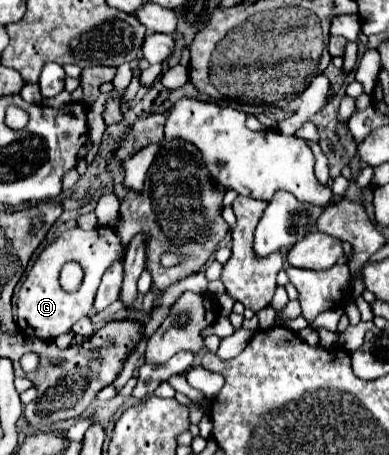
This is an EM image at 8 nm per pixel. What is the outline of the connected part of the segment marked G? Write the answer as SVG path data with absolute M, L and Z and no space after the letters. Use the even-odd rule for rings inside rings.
M99 227L91 231L83 229L69 229L59 239L55 239L49 247L41 251L37 261L33 263L29 275L25 277L19 299L17 299L17 327L23 335L39 337L41 341L53 341L55 337L69 333L71 327L81 319L87 317L93 307L93 297L101 283L103 273L111 267L113 261L123 259L123 243L121 237L111 227ZM77 261L85 273L83 285L77 293L65 293L59 287L59 271L65 263Z

